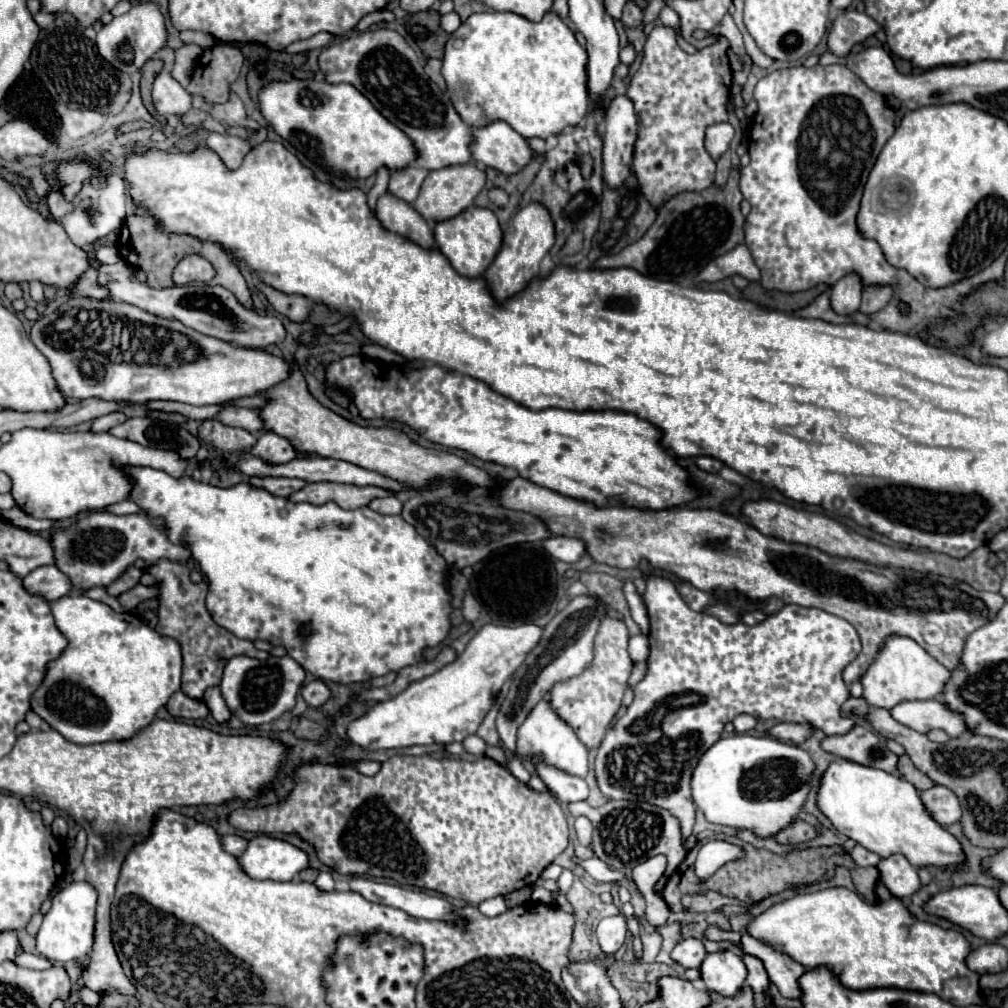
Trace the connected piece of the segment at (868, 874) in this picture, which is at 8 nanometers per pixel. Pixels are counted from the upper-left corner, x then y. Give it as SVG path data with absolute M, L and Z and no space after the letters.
M859 868L859 894L863 894L865 900L869 902L877 902L877 868Z

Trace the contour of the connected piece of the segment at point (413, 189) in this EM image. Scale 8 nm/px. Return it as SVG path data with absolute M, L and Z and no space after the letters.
M409 166L405 170L393 172L391 180L389 180L387 192L393 194L399 200L405 200L405 202L413 204L415 198L417 198L417 194L419 194L419 188L421 188L423 180L427 178L427 174L429 172L423 170L423 168L419 168L419 166Z

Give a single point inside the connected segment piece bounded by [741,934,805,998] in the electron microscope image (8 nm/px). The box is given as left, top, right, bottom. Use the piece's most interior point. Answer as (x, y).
(783, 971)

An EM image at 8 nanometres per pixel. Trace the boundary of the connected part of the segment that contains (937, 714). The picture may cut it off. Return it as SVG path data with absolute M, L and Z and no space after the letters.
M941 700L901 702L901 704L897 704L897 708L891 710L891 716L897 722L905 724L907 728L913 728L923 734L927 734L933 728L945 730L951 738L959 738L959 736L971 732L971 728L965 722L965 716L957 710L951 710Z

